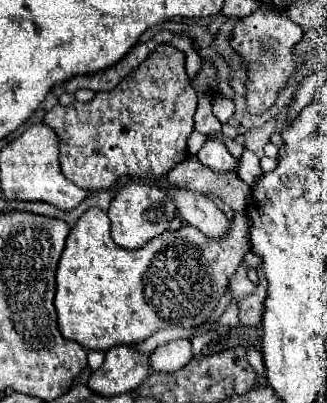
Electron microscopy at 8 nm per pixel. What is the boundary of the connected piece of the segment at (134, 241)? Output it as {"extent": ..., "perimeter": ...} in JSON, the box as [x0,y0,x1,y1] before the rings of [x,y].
{"extent":[109,181,175,249],"perimeter":[[[129,181],[129,185],[121,187],[109,207],[109,221],[111,221],[111,239],[125,249],[139,249],[153,237],[167,231],[169,223],[175,217],[173,205],[161,189],[153,189],[153,185],[145,185],[145,181]]]}

